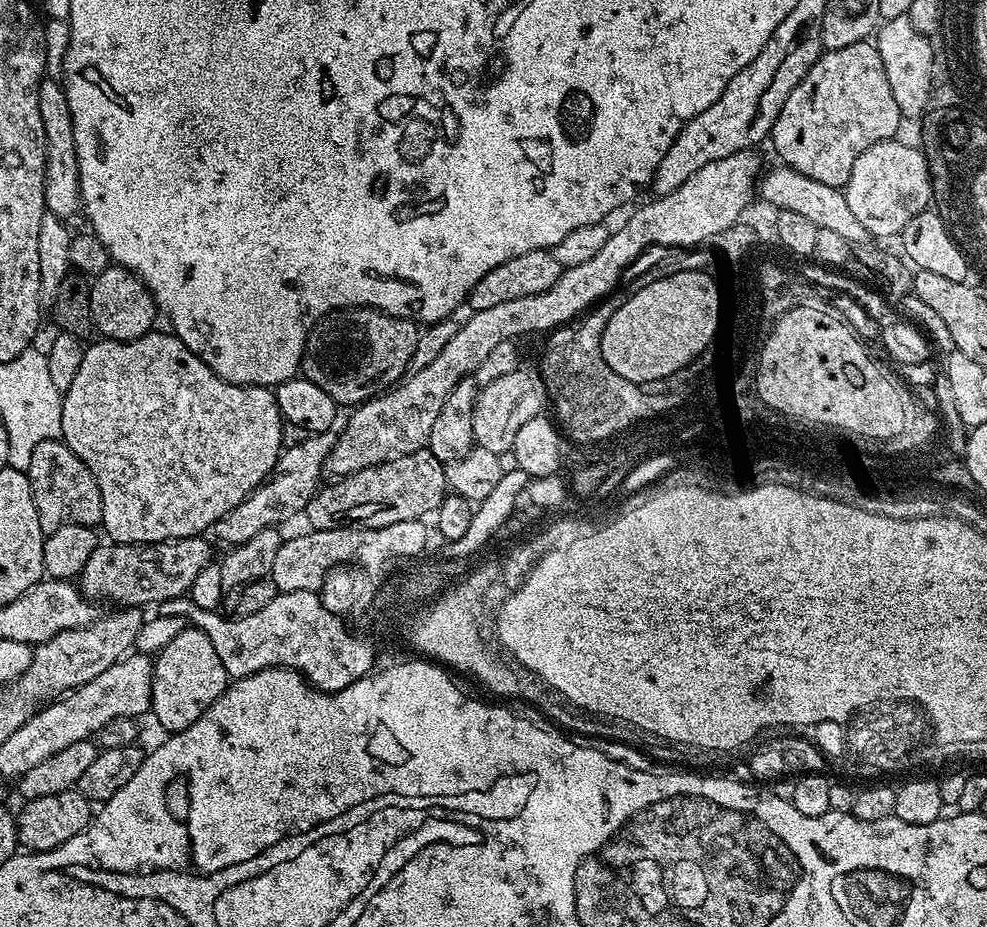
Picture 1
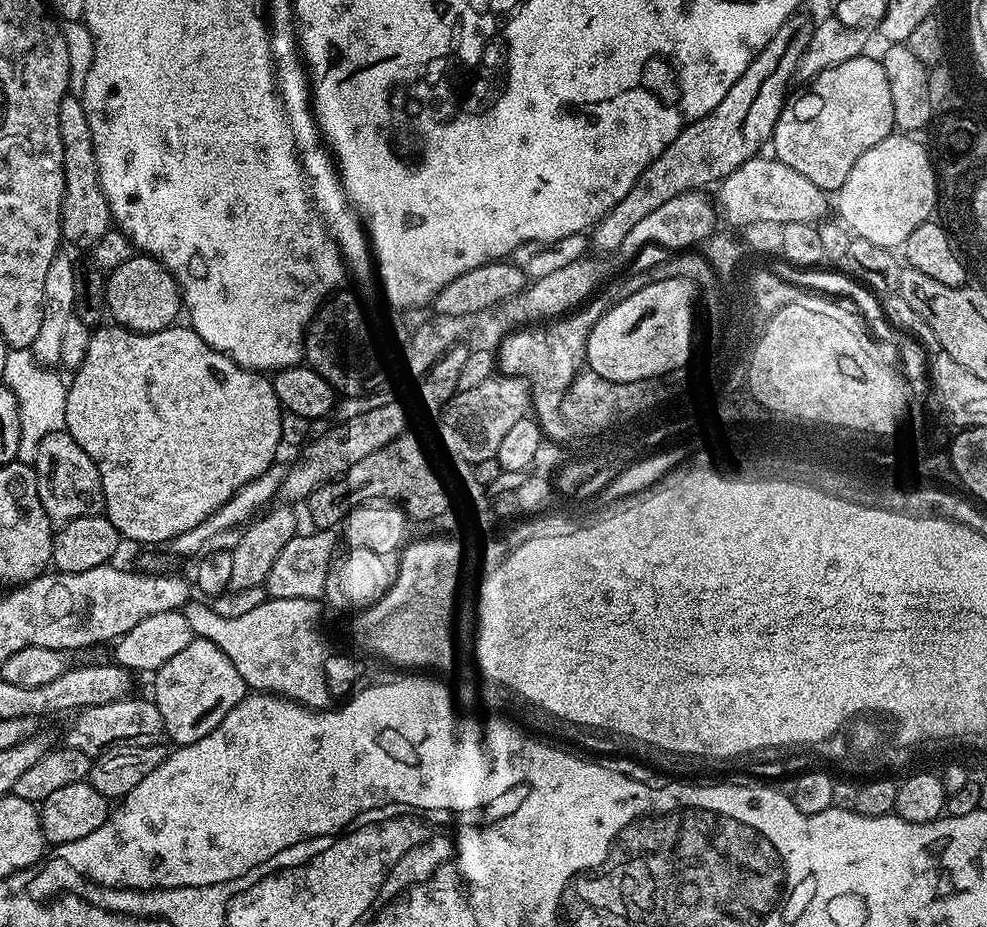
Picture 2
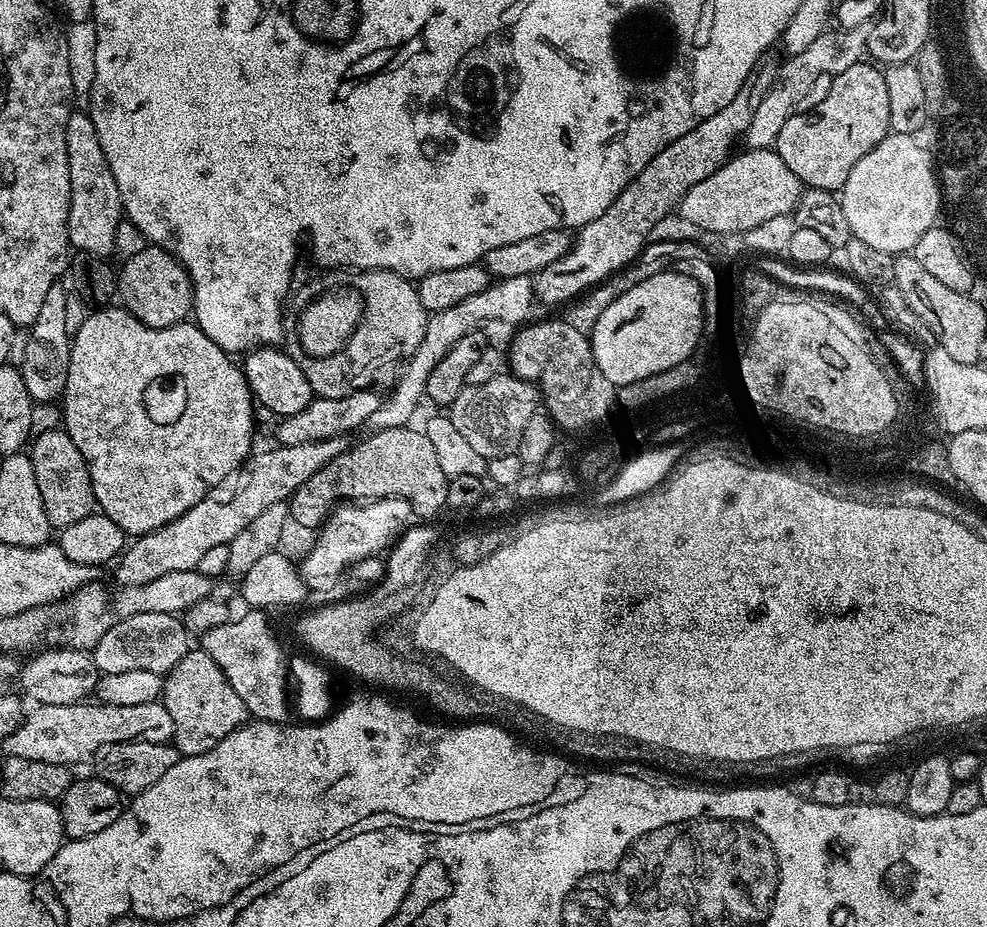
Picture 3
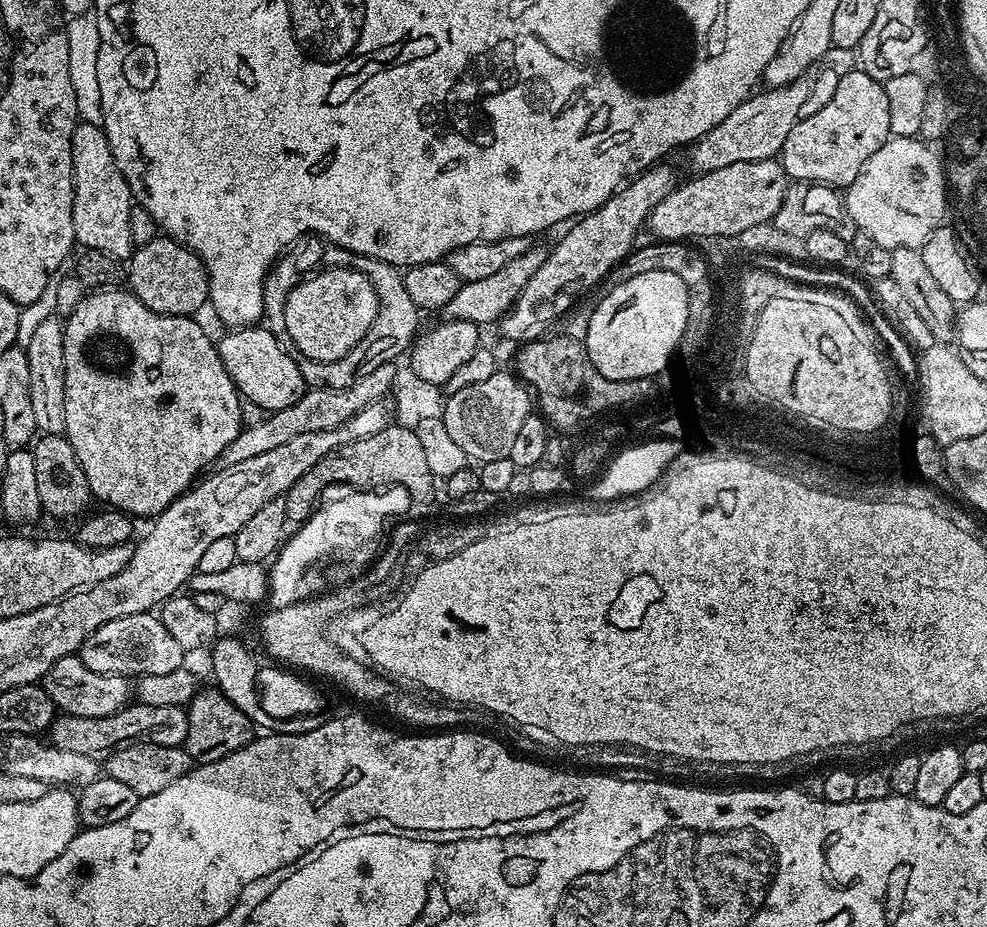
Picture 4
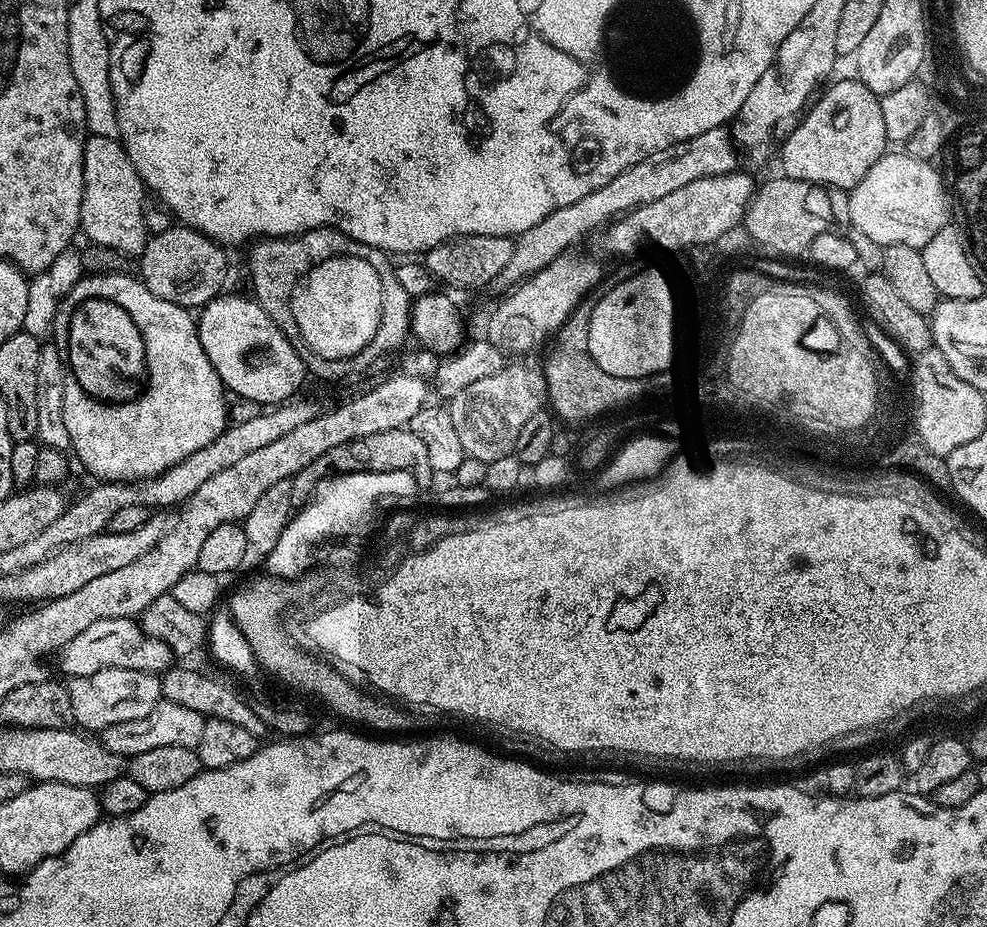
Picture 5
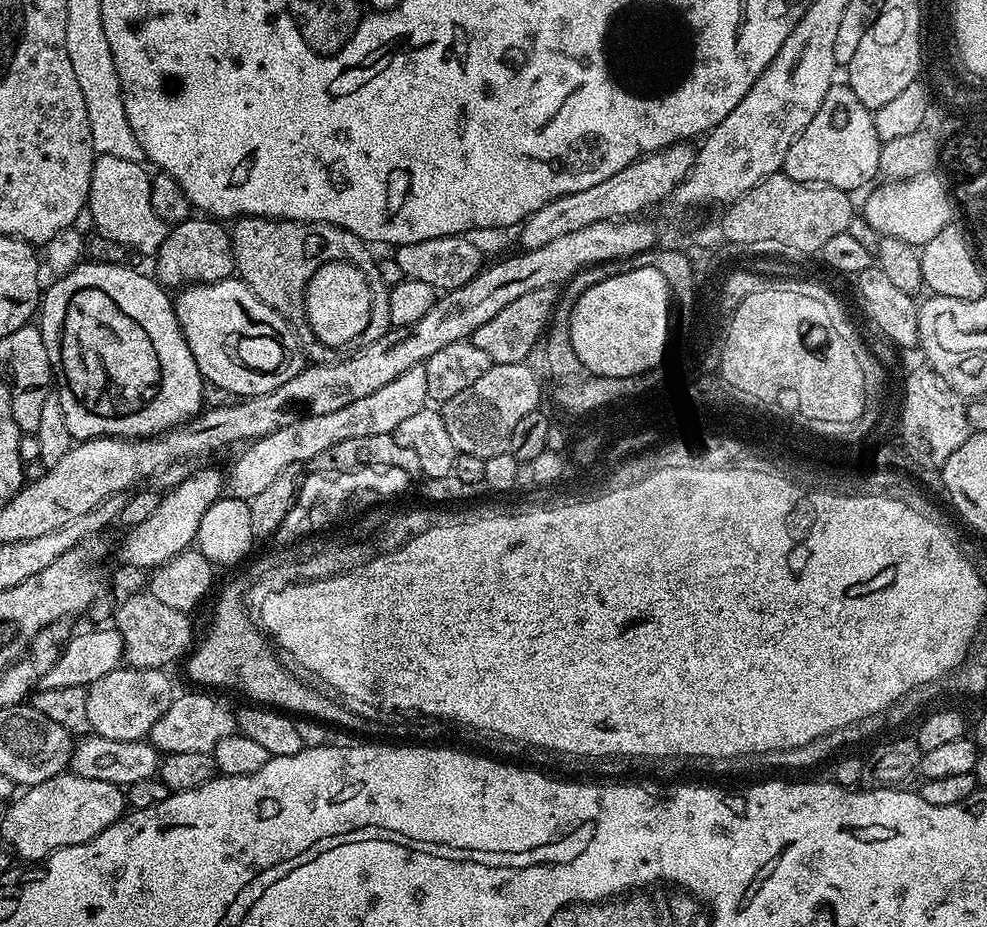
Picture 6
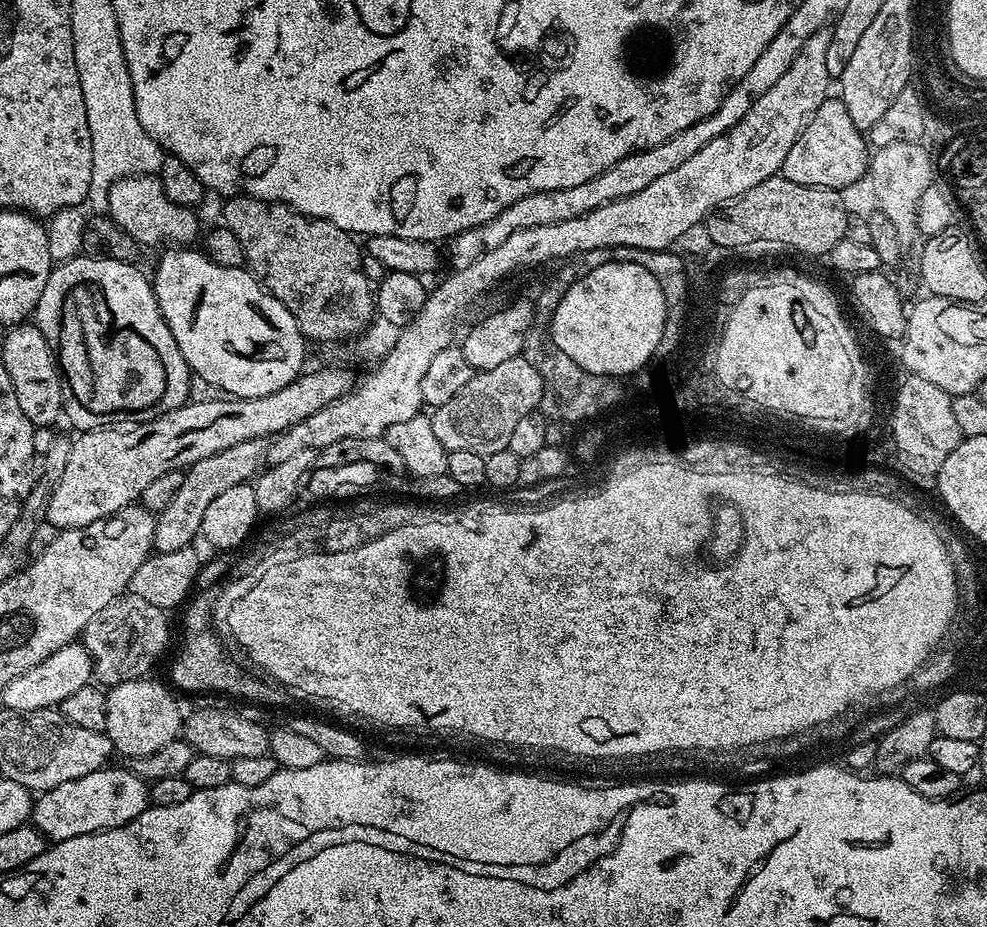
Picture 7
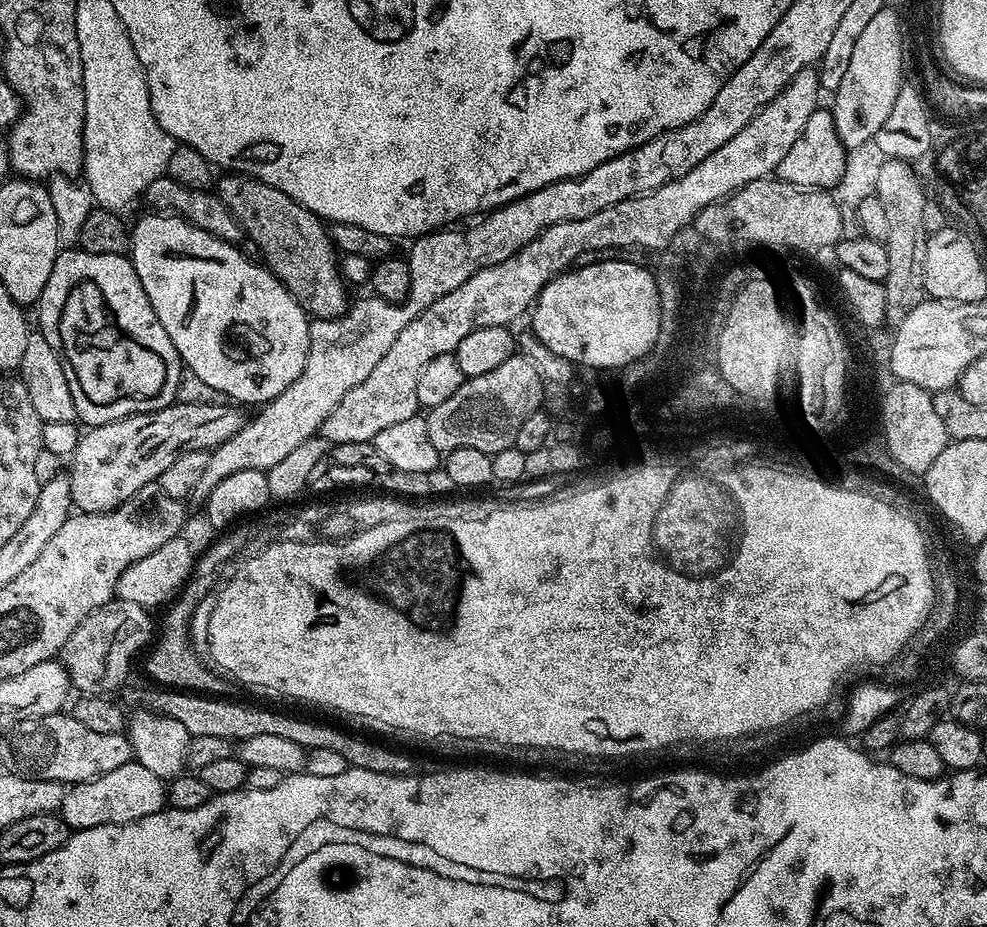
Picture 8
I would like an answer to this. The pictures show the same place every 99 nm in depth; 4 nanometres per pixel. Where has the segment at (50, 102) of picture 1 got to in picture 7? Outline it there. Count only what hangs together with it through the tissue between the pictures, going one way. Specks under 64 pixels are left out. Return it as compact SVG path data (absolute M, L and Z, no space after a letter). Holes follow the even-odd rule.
M156 174L127 176L114 182L114 186L108 191L107 215L141 246L148 247L149 244L150 247L159 249L161 246L195 245L196 235L200 232L200 220L196 214L193 209L172 202L166 196L166 190L162 190L162 182Z

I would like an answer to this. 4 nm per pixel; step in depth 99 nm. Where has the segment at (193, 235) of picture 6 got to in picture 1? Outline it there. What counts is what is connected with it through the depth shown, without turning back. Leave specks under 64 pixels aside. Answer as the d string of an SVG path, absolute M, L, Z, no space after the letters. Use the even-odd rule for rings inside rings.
M110 266L102 270L90 284L90 314L92 327L101 337L109 340L137 340L153 331L158 317L156 299L152 291L129 268Z

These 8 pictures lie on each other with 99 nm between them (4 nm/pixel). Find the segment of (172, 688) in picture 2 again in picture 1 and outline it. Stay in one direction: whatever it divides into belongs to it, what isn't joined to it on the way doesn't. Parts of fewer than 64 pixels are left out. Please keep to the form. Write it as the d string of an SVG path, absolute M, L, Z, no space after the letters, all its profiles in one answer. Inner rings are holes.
M186 626L173 641L155 653L151 715L156 715L165 733L186 730L186 726L206 714L208 707L228 689L229 683L226 666L222 666L222 658L218 658L218 650L214 650L210 638L206 638L202 630Z

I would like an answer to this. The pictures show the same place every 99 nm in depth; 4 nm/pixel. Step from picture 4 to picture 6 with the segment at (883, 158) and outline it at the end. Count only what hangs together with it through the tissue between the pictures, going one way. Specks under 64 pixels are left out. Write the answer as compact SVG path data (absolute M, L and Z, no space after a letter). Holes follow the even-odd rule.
M931 172L914 180L884 182L867 198L862 209L863 218L880 236L900 238L917 248L923 247L943 226L953 221L954 210L956 212L949 187L947 190L936 175Z

